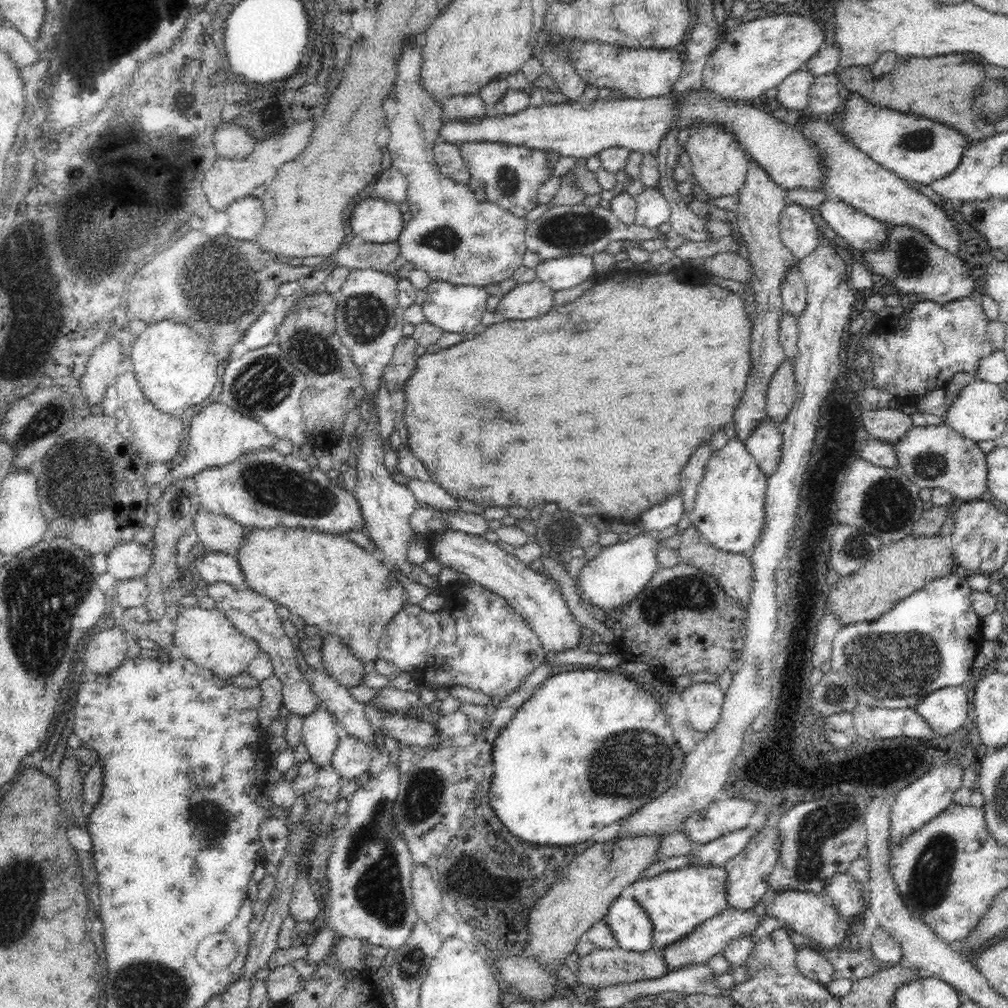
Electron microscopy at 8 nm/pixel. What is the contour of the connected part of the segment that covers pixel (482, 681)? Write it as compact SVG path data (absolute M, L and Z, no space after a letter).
M466 580L466 586L456 582L454 586L450 584L443 602L446 602L446 606L443 605L436 612L427 612L418 604L404 604L379 639L378 656L395 664L400 672L408 672L419 688L426 687L436 692L438 688L450 690L454 686L466 686L488 694L493 702L512 694L543 663L545 650L539 637L499 594Z

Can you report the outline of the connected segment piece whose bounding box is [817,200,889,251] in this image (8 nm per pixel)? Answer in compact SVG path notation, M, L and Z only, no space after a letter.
M824 201L817 206L828 226L846 242L862 251L877 251L886 240L886 223L855 209L844 201Z

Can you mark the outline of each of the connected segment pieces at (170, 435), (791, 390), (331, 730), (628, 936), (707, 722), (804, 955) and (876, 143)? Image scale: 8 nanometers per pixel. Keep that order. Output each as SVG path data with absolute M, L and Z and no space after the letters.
M134 371L122 373L115 381L119 406L115 412L117 430L140 453L147 464L167 463L176 454L182 453L186 430L174 414L162 413L146 398L135 377Z
M786 358L771 376L766 391L767 417L776 426L780 426L788 416L796 400L796 379L794 364Z
M326 703L320 704L314 709L313 713L303 717L303 730L301 732L301 740L305 744L312 762L315 762L320 769L333 767L332 754L336 750L338 741L343 732L335 719L335 716L328 711Z
M626 887L608 907L603 921L610 927L618 947L627 951L646 952L653 948L653 924Z
M692 682L681 693L688 708L686 721L700 732L710 732L717 724L723 709L725 694L713 682Z
M807 944L798 949L795 954L795 962L798 971L806 979L824 986L834 980L836 972L832 964L814 945Z
M858 93L845 96L841 109L842 132L848 136L851 145L902 180L920 182L926 188L933 180L948 176L958 166L966 146L970 144L960 132L949 126L922 116L878 107Z

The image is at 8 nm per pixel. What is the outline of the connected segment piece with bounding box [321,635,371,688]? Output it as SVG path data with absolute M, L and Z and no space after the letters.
M326 635L322 643L322 662L327 673L342 686L353 687L363 683L363 676L371 668L360 660L338 636Z

